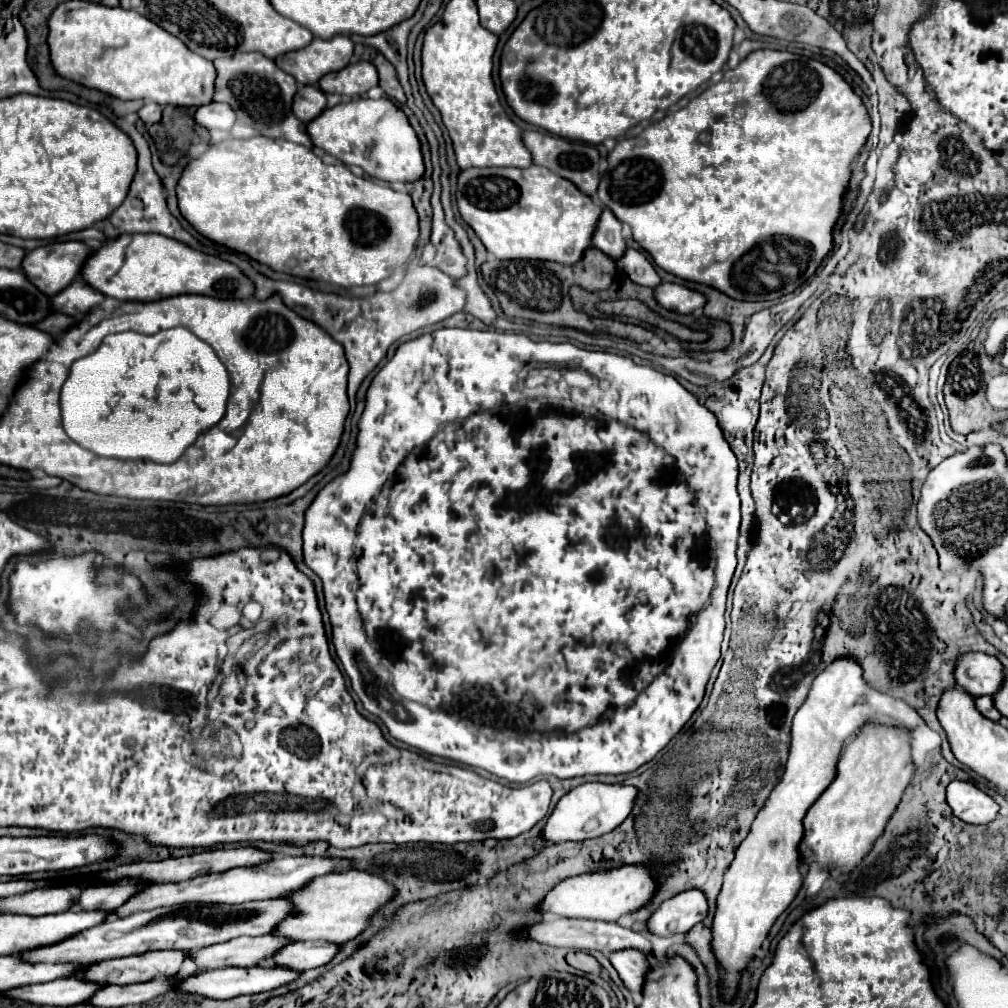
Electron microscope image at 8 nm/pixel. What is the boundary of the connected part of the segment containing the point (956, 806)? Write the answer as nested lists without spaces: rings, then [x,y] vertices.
[[[954,780],[946,792],[954,816],[966,824],[988,824],[998,814],[998,804],[972,782]]]

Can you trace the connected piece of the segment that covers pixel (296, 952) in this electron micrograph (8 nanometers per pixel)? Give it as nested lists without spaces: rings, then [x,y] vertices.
[[[312,940],[312,942],[290,942],[284,950],[276,950],[276,954],[268,960],[274,966],[288,966],[290,970],[310,970],[328,964],[340,944]]]

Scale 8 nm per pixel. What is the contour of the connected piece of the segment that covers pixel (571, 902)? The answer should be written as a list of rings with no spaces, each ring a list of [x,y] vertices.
[[[624,864],[620,868],[598,870],[588,874],[578,874],[556,884],[546,898],[540,902],[540,912],[550,912],[566,918],[588,918],[588,920],[608,920],[616,922],[624,914],[634,914],[646,908],[658,892],[658,882],[644,864]]]

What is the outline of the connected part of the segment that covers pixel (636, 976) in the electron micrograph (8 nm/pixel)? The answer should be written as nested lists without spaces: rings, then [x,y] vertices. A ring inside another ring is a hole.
[[[616,950],[608,954],[608,960],[628,990],[642,992],[642,982],[650,968],[646,954],[640,954],[640,950]]]

